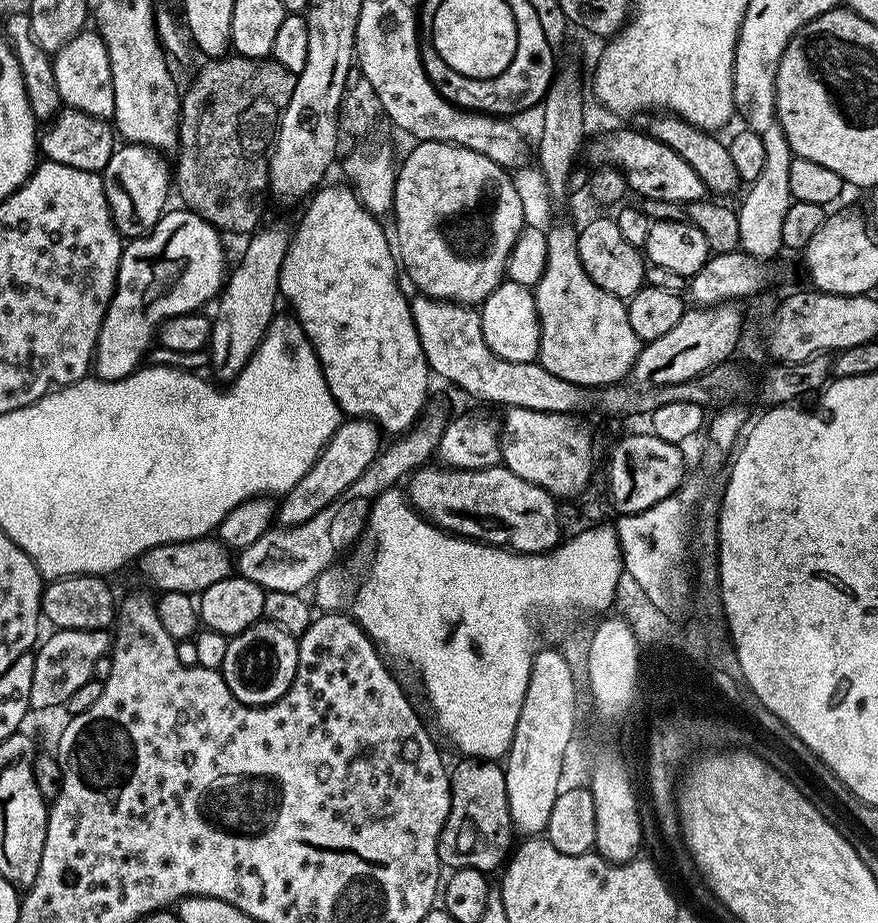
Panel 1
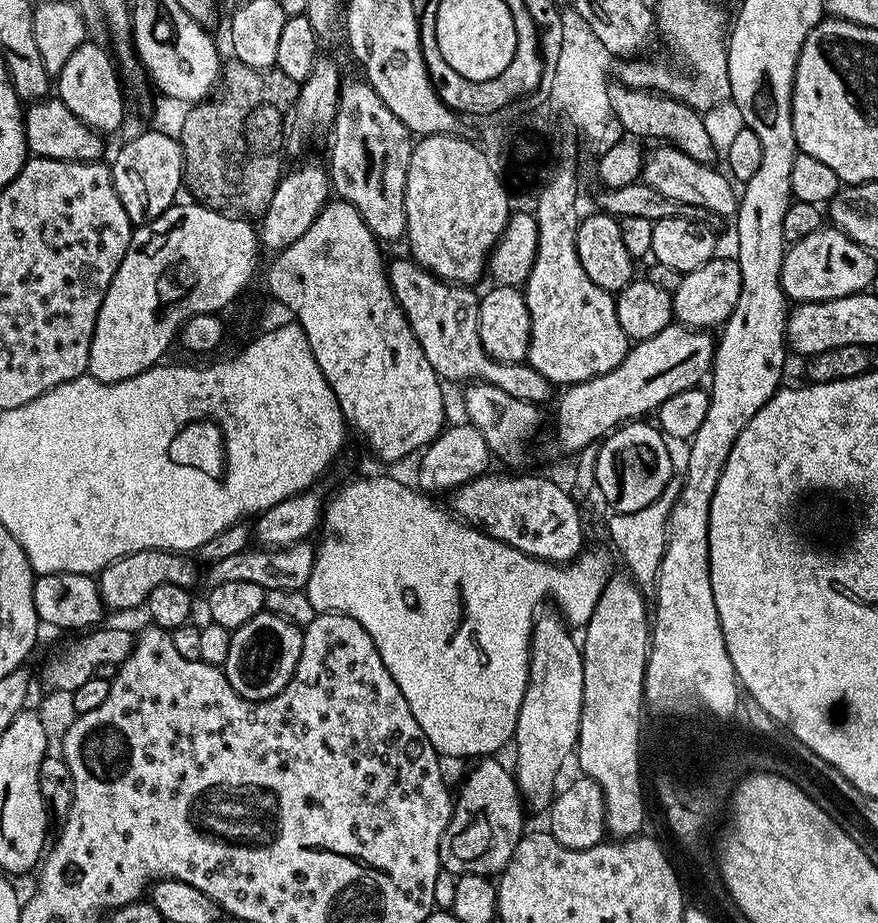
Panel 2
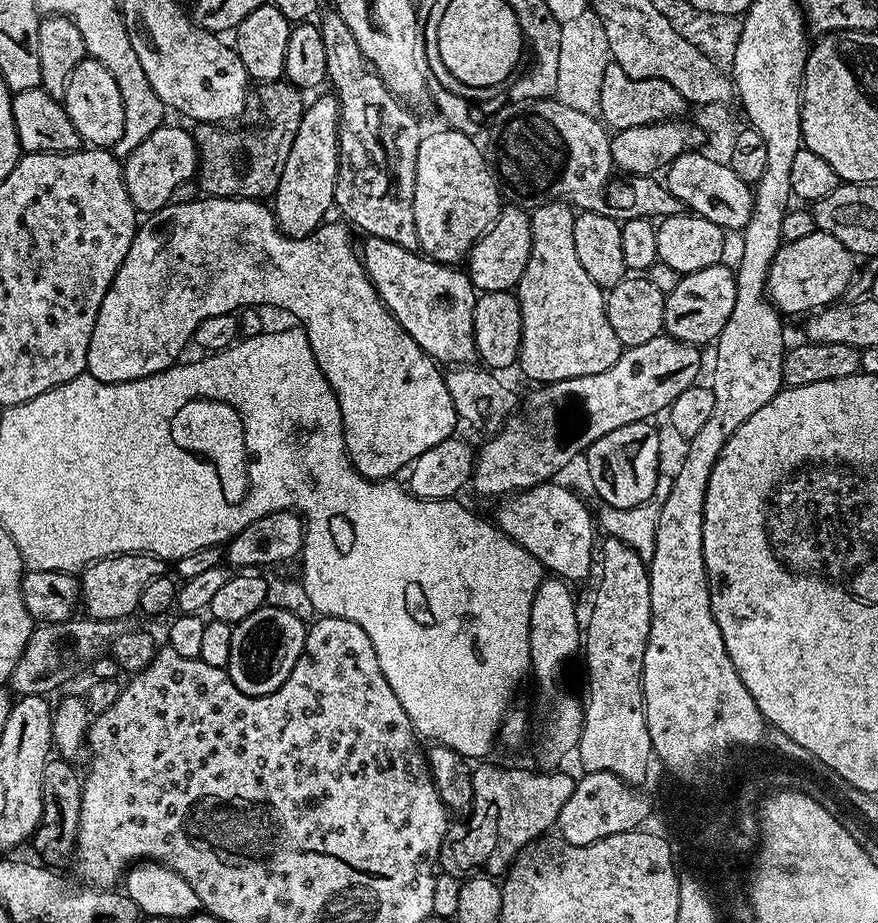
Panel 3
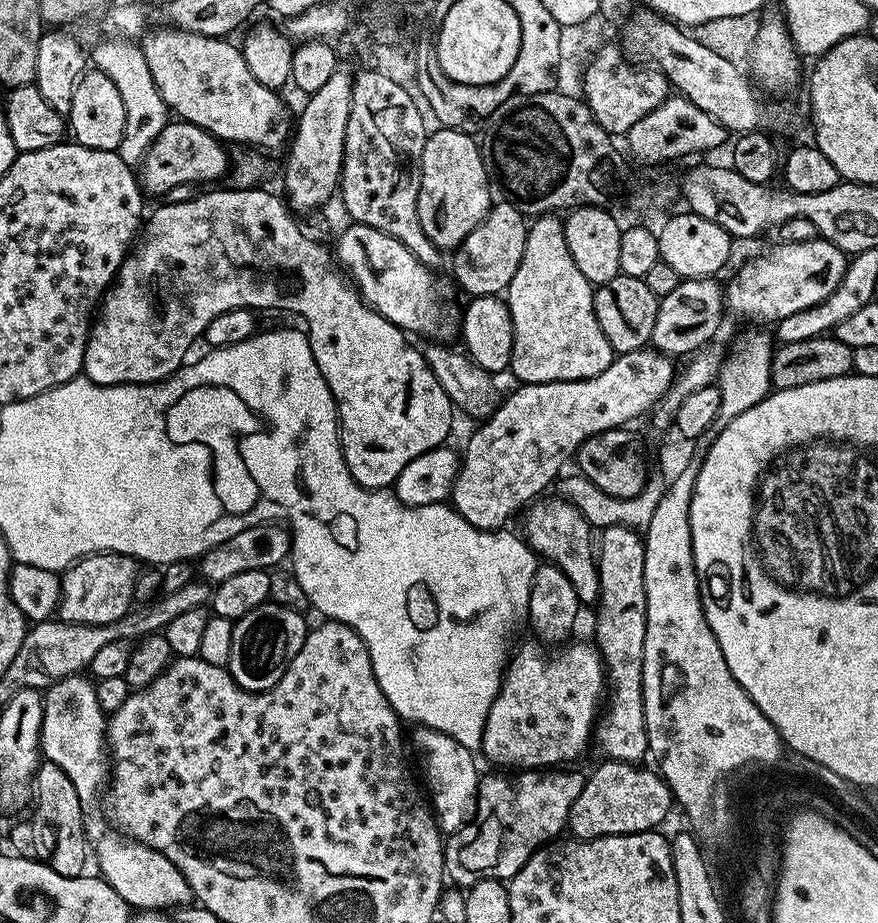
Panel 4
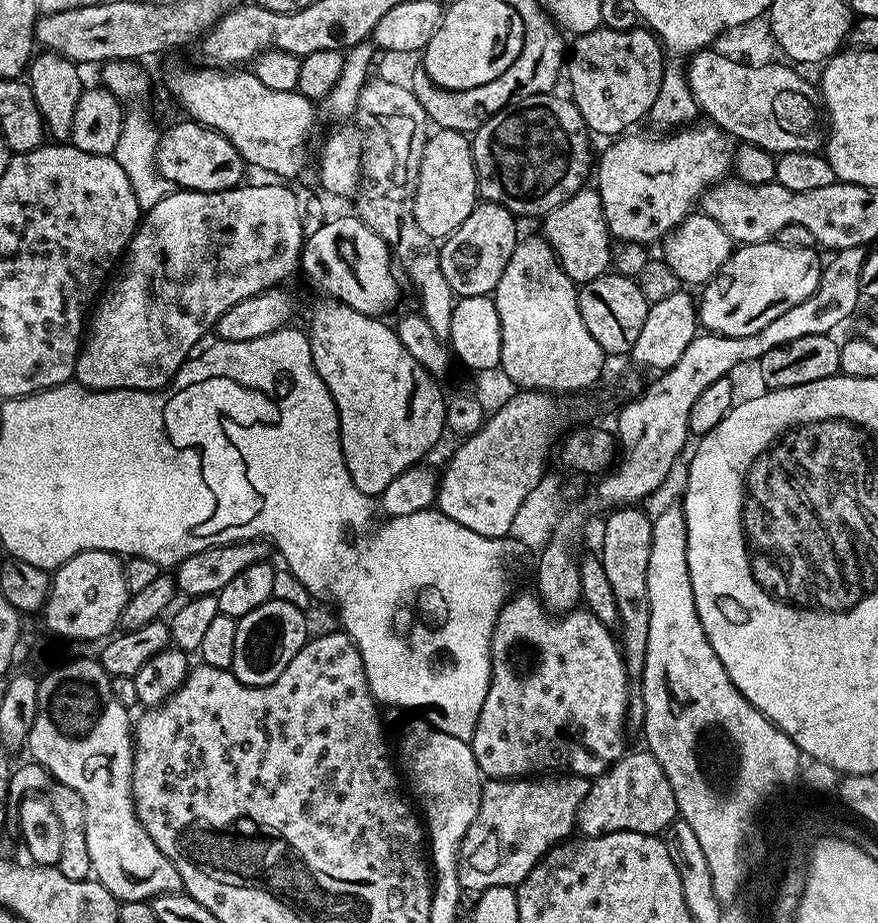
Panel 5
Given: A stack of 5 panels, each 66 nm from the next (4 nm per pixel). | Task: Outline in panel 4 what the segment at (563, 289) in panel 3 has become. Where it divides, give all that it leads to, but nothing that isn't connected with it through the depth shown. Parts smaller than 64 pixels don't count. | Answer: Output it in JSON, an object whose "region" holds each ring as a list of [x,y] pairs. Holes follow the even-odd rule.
{"region":[[[556,214],[535,217],[528,226],[526,250],[522,250],[522,262],[518,262],[518,270],[514,274],[514,278],[510,278],[506,289],[506,303],[514,326],[514,346],[512,347],[510,372],[511,375],[517,376],[517,381],[520,384],[541,384],[542,382],[558,382],[559,380],[585,380],[602,374],[602,370],[606,370],[606,366],[612,364],[614,359],[612,347],[610,342],[606,342],[606,334],[602,334],[602,326],[598,326],[598,318],[594,314],[593,291],[594,285],[588,281],[586,274],[582,274],[582,270],[578,270],[578,265],[574,262],[574,258],[570,258],[570,246],[566,246],[566,238],[564,237],[563,219]]]}

